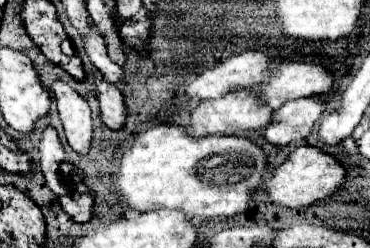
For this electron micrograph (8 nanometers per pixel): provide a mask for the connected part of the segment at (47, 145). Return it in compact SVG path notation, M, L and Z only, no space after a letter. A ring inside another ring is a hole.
M46 128L42 132L42 142L40 142L40 168L44 172L46 184L52 192L56 192L58 196L66 196L68 186L60 180L60 164L66 162L66 154L64 148L58 140L58 134L54 128Z

